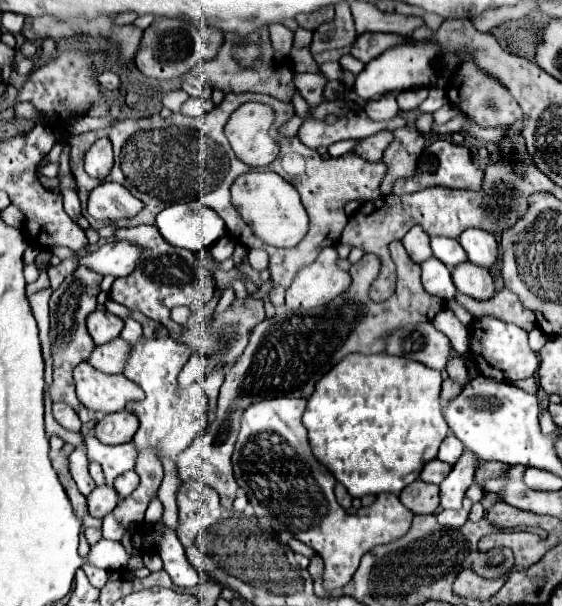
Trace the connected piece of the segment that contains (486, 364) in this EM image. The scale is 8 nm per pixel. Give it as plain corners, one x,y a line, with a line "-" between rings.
496,317
474,319
474,331
470,331
470,355
474,355
472,359
478,371
482,371
480,375
496,383
516,383
532,377
538,369
538,355
528,347
528,333

